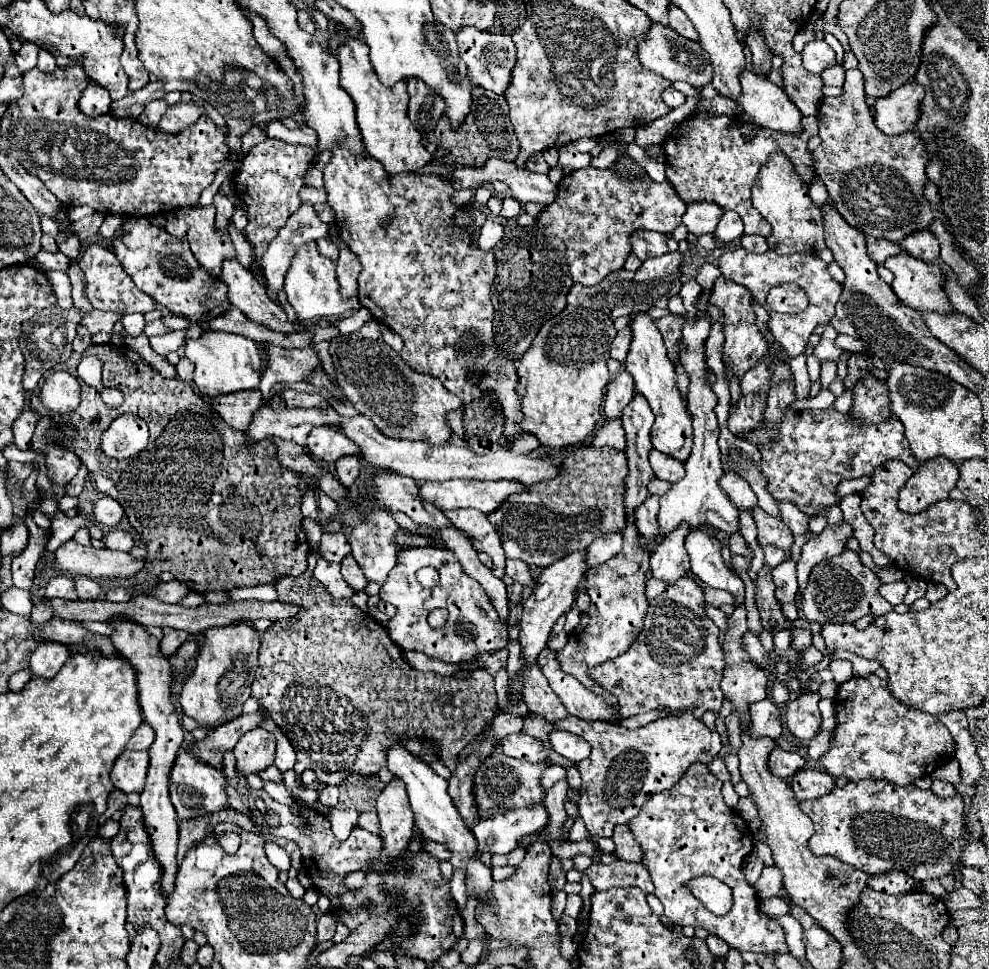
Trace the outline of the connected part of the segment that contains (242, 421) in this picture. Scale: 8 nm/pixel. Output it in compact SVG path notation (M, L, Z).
M243 390L243 394L227 394L223 398L215 398L213 412L225 420L233 430L245 430L247 422L251 422L251 414L261 406L259 390Z

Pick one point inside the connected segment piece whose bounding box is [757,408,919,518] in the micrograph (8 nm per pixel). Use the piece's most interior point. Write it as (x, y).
(814, 451)

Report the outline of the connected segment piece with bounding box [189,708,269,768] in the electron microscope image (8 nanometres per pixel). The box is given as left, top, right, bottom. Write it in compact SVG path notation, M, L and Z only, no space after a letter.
M259 708L253 714L243 714L233 722L227 722L215 730L209 730L209 736L205 740L195 740L189 746L189 752L195 754L199 760L221 768L223 754L227 750L233 750L245 732L259 728L265 718L269 718L269 712L265 708Z

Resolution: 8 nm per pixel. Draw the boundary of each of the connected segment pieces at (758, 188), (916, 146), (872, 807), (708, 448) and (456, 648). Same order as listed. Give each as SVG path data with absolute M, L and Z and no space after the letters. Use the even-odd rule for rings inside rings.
M783 152L769 156L767 164L759 170L753 184L753 208L771 224L773 232L767 238L769 248L777 254L817 254L825 248L823 214L809 198L809 186L799 178L793 164Z
M859 68L847 70L843 94L837 98L823 98L817 114L823 142L811 152L811 158L837 212L865 236L885 238L897 244L909 234L929 230L937 218L949 230L943 210L935 210L923 196L927 182L925 166L929 162L925 144L913 132L903 132L899 136L883 134L873 124L863 82Z
M861 780L847 782L845 786L837 786L831 794L801 802L801 810L813 820L815 834L809 840L809 848L813 854L829 854L845 864L855 866L867 874L887 874L889 870L899 870L913 876L917 882L925 882L929 878L943 878L947 874L961 874L961 854L971 838L965 824L963 798L957 794L953 798L939 798L931 790L921 790L913 784L897 786L881 780Z
M695 278L685 282L681 292L679 292L683 306L687 310L685 322L683 322L683 346L685 346L685 350L679 354L679 364L683 366L683 370L689 376L687 408L689 408L691 418L693 418L695 440L693 440L691 456L685 462L685 470L687 470L685 478L679 480L677 484L673 484L665 496L661 496L661 510L659 510L661 536L655 540L657 544L663 542L663 536L667 532L671 532L675 526L679 526L681 522L693 524L693 528L699 528L701 524L707 522L707 524L717 526L727 536L739 532L739 512L735 510L735 506L731 506L731 502L727 502L727 496L723 494L723 490L719 490L719 478L723 474L723 468L721 468L721 452L719 452L719 444L717 444L719 426L717 426L717 416L713 412L717 406L717 396L715 396L715 392L707 380L707 362L705 362L705 340L709 336L711 316L701 316L701 310L697 306L701 292L703 290Z
M441 546L403 548L399 552L397 566L381 586L379 596L397 608L397 614L387 624L387 632L401 650L417 650L441 662L461 664L475 662L475 658L481 654L503 650L509 642L509 626L499 618L483 586L463 572L457 556L451 550ZM423 566L431 566L439 572L439 584L435 588L423 588L417 582L415 572ZM435 608L449 610L449 618L441 630L433 630L427 624L427 614Z

